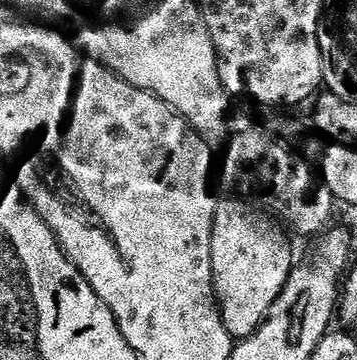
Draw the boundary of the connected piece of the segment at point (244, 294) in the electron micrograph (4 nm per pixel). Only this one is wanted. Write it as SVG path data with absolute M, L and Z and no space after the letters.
M232 200L217 202L211 231L211 267L223 323L234 339L244 339L265 322L265 316L293 274L295 260L289 246L290 234L270 214L244 200Z

